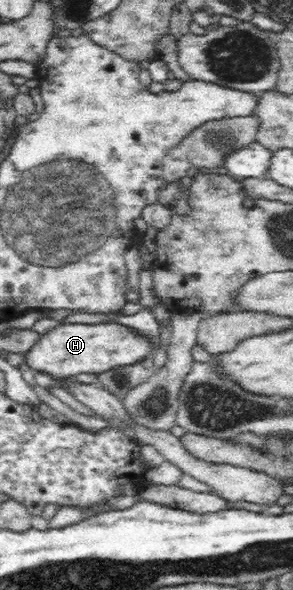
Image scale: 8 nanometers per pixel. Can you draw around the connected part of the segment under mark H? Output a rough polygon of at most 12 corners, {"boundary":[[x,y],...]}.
{"boundary":[[116,322],[62,323],[24,364],[59,383],[151,357]]}

